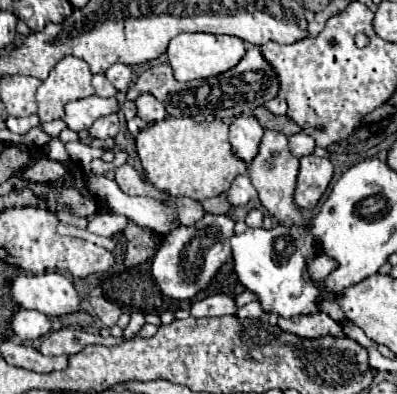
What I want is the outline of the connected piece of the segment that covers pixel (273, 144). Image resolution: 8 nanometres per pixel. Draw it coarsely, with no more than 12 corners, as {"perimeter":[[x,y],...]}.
{"perimeter":[[267,129],[249,167],[261,205],[287,229],[309,229],[293,199],[299,159]]}

